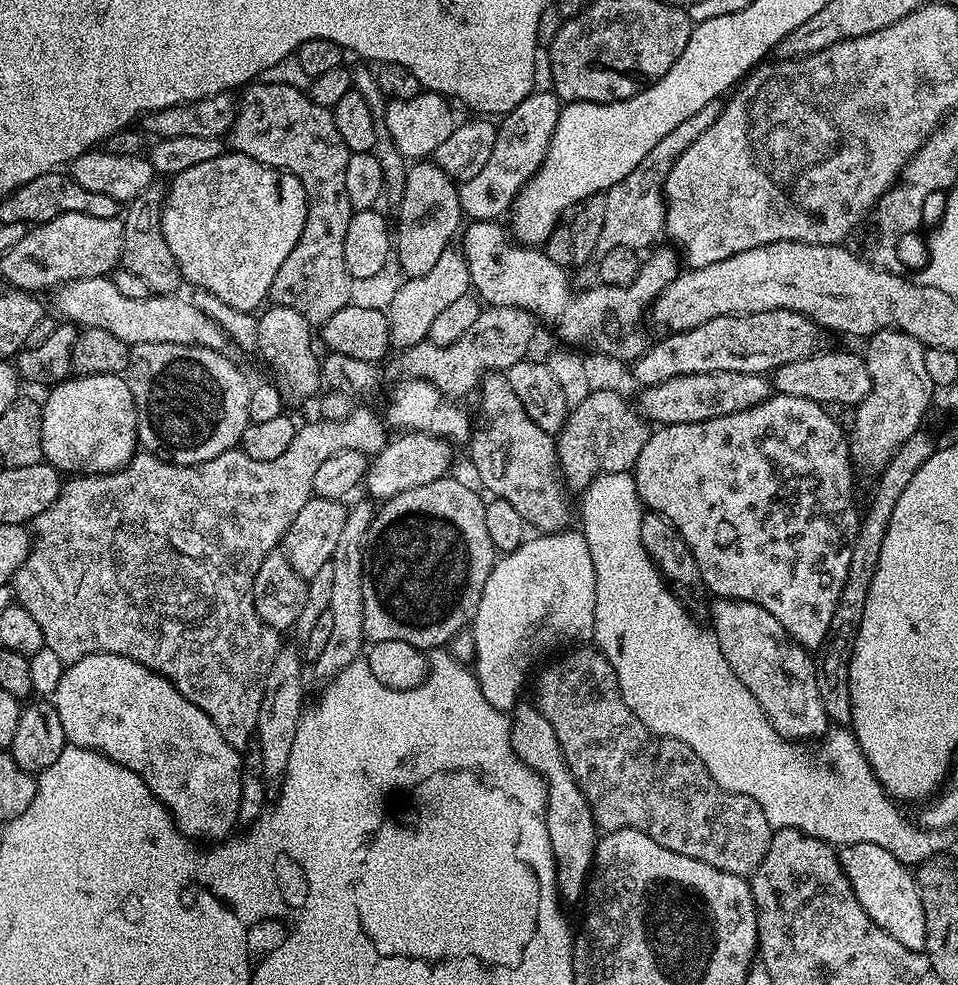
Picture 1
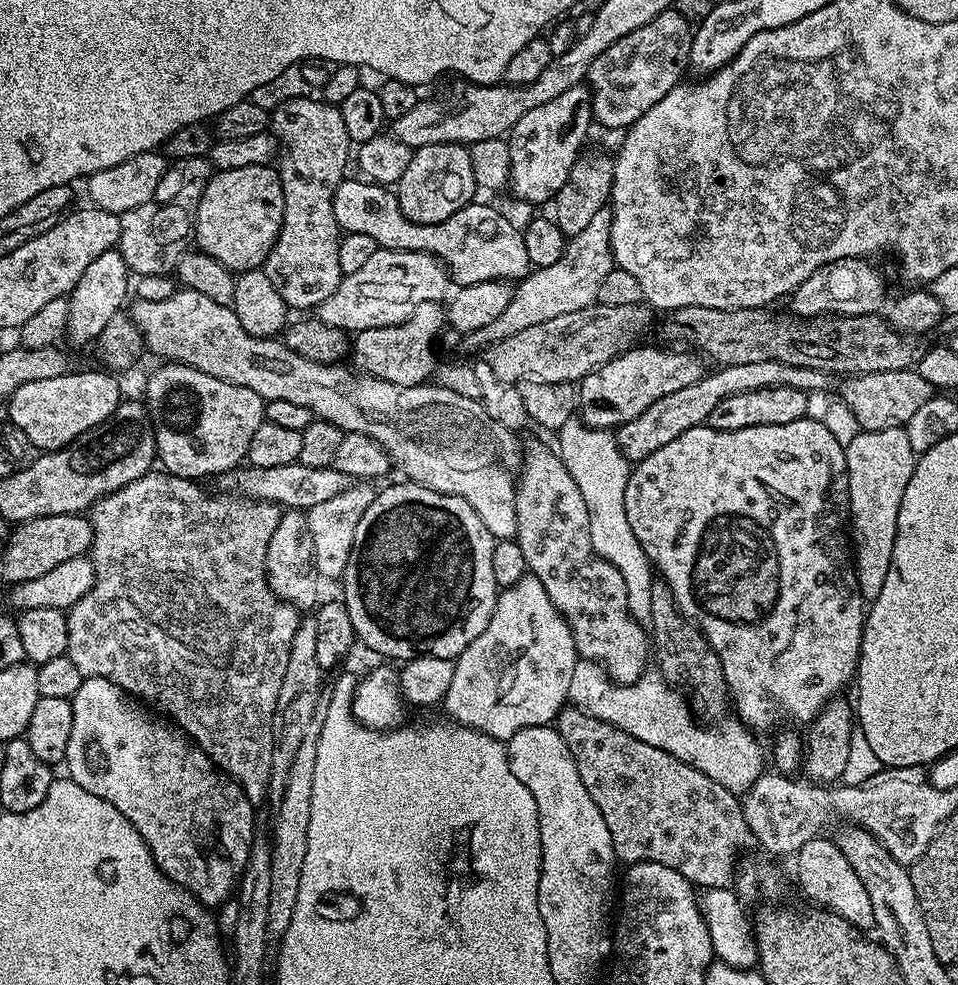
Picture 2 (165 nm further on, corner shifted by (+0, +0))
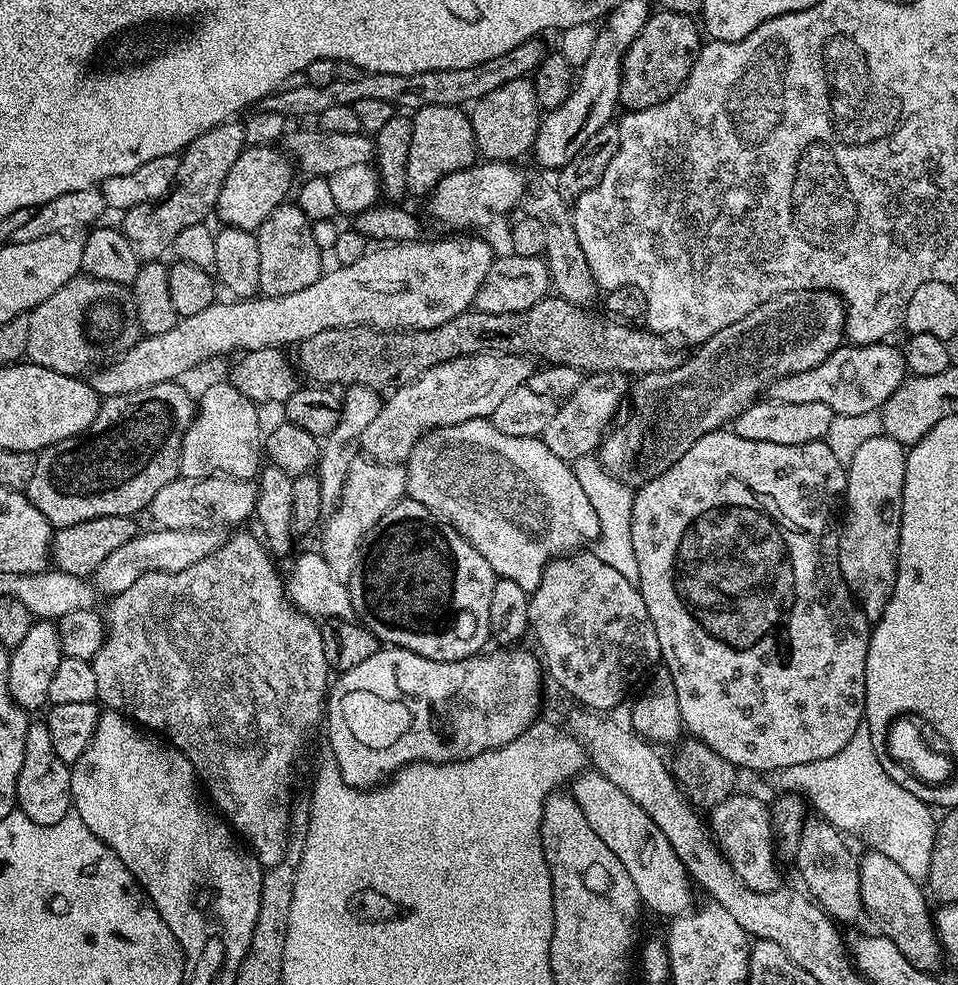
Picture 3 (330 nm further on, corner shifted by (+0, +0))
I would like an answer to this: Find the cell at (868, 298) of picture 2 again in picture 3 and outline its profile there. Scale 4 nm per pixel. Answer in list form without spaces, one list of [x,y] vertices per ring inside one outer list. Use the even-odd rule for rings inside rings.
[[[790,290],[786,294],[778,294],[778,298],[770,298],[770,302],[762,302],[762,306],[750,310],[750,314],[746,314],[746,318],[738,318],[738,322],[730,322],[730,326],[724,327],[723,330],[718,330],[718,334],[714,334],[695,349],[696,356],[689,355],[681,364],[674,366],[674,370],[651,372],[650,374],[639,377],[630,388],[630,404],[632,400],[632,409],[629,410],[628,417],[624,421],[621,419],[601,439],[598,449],[598,459],[603,464],[604,469],[610,475],[617,476],[623,484],[639,486],[650,482],[658,474],[662,474],[662,470],[670,470],[670,466],[674,466],[674,462],[678,462],[678,458],[682,458],[682,454],[686,454],[686,450],[690,450],[690,446],[694,446],[694,442],[698,442],[698,438],[702,438],[711,432],[721,431],[725,425],[735,420],[738,414],[742,414],[742,410],[746,410],[750,405],[755,404],[757,400],[761,399],[763,392],[760,391],[763,388],[765,391],[775,380],[780,380],[783,376],[798,374],[802,370],[810,370],[814,366],[826,362],[826,358],[830,358],[830,354],[834,354],[834,350],[841,347],[845,343],[845,340],[846,305],[836,293],[827,290]]]

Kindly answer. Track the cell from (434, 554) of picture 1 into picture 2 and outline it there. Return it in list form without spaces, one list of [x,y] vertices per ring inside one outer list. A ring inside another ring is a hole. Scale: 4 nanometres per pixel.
[[[403,482],[404,484],[392,484],[389,488],[380,488],[376,493],[374,502],[362,514],[362,522],[358,522],[358,530],[354,530],[354,546],[350,546],[350,562],[346,562],[346,570],[342,577],[344,593],[342,599],[346,610],[350,610],[350,622],[354,622],[356,639],[362,645],[365,644],[372,652],[380,656],[389,656],[392,660],[405,662],[416,656],[433,655],[434,658],[444,658],[455,661],[457,656],[486,630],[486,622],[490,622],[490,614],[494,614],[494,606],[498,595],[498,585],[494,578],[494,546],[496,540],[486,530],[486,522],[478,518],[474,506],[457,496],[442,494],[438,490],[430,490],[421,484]]]

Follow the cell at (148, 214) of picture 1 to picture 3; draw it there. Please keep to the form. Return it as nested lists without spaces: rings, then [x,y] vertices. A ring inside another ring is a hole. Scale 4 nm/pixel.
[[[229,122],[206,130],[184,149],[180,156],[176,182],[171,190],[160,200],[134,206],[129,212],[123,213],[123,234],[141,261],[159,261],[160,255],[171,249],[175,236],[181,230],[186,230],[186,226],[203,224],[209,219],[208,215],[210,217],[213,215],[218,194],[222,194],[222,182],[226,182],[230,166],[238,162],[245,147],[243,123]]]

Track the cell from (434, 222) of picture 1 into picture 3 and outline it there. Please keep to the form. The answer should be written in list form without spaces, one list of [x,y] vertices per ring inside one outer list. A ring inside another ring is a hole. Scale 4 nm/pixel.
[[[426,106],[411,113],[413,134],[410,137],[409,158],[406,159],[407,191],[428,194],[442,178],[477,163],[474,130],[469,113],[454,106]]]

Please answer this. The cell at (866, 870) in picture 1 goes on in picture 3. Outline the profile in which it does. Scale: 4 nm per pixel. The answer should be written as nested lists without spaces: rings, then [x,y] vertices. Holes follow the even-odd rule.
[[[812,818],[807,821],[802,830],[802,838],[798,842],[795,871],[800,871],[800,880],[805,884],[807,895],[823,908],[824,912],[837,925],[852,924],[864,912],[864,903],[860,894],[860,861],[857,853],[848,849],[847,839],[841,831],[823,818]]]

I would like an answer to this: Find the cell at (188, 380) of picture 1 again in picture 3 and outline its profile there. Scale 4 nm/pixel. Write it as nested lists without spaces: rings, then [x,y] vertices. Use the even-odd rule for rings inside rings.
[[[231,382],[212,384],[198,396],[192,425],[184,432],[180,451],[180,476],[201,480],[207,476],[232,476],[255,481],[262,471],[262,432],[257,405]]]

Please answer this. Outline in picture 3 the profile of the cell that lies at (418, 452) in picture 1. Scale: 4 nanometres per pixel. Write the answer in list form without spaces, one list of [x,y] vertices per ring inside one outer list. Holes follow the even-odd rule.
[[[207,476],[201,480],[177,478],[166,482],[150,505],[157,529],[225,530],[235,529],[243,520],[251,521],[256,511],[257,485],[251,480],[236,480],[232,476]]]

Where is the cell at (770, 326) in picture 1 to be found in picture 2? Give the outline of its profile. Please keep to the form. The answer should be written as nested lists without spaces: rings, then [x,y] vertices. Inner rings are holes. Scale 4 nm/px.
[[[633,346],[627,352],[614,357],[610,362],[598,366],[590,374],[586,374],[578,384],[578,416],[589,428],[615,430],[630,418],[636,418],[646,406],[658,402],[658,398],[666,398],[666,394],[674,394],[674,390],[682,390],[682,386],[690,386],[699,382],[705,375],[706,368],[700,365],[701,357],[695,351],[675,352],[675,347],[640,348]]]

